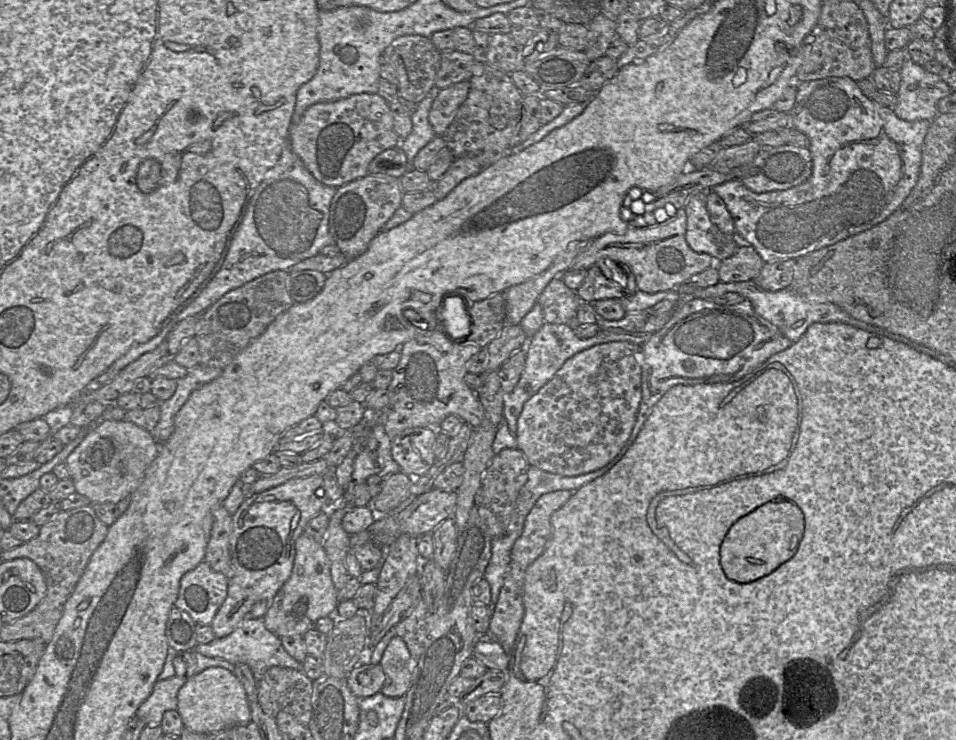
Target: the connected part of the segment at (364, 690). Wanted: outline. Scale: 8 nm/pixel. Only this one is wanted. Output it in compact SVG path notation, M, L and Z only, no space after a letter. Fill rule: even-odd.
M359 663L346 677L351 692L359 699L379 692L385 682L381 665Z

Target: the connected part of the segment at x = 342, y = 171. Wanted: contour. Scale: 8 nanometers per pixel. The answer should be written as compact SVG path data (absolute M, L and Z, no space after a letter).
M362 93L333 102L310 106L290 129L289 146L306 169L324 185L339 188L369 174L371 161L381 152L400 146L401 139L394 131L389 104L376 93Z

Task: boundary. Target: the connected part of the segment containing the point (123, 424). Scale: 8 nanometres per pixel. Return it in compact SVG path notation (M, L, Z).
M100 419L65 463L77 493L86 496L91 503L117 504L137 490L157 455L158 443L144 428L124 420Z

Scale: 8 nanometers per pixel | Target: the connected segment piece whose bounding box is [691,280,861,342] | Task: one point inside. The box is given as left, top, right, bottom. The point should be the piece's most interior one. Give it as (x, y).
(791, 313)

